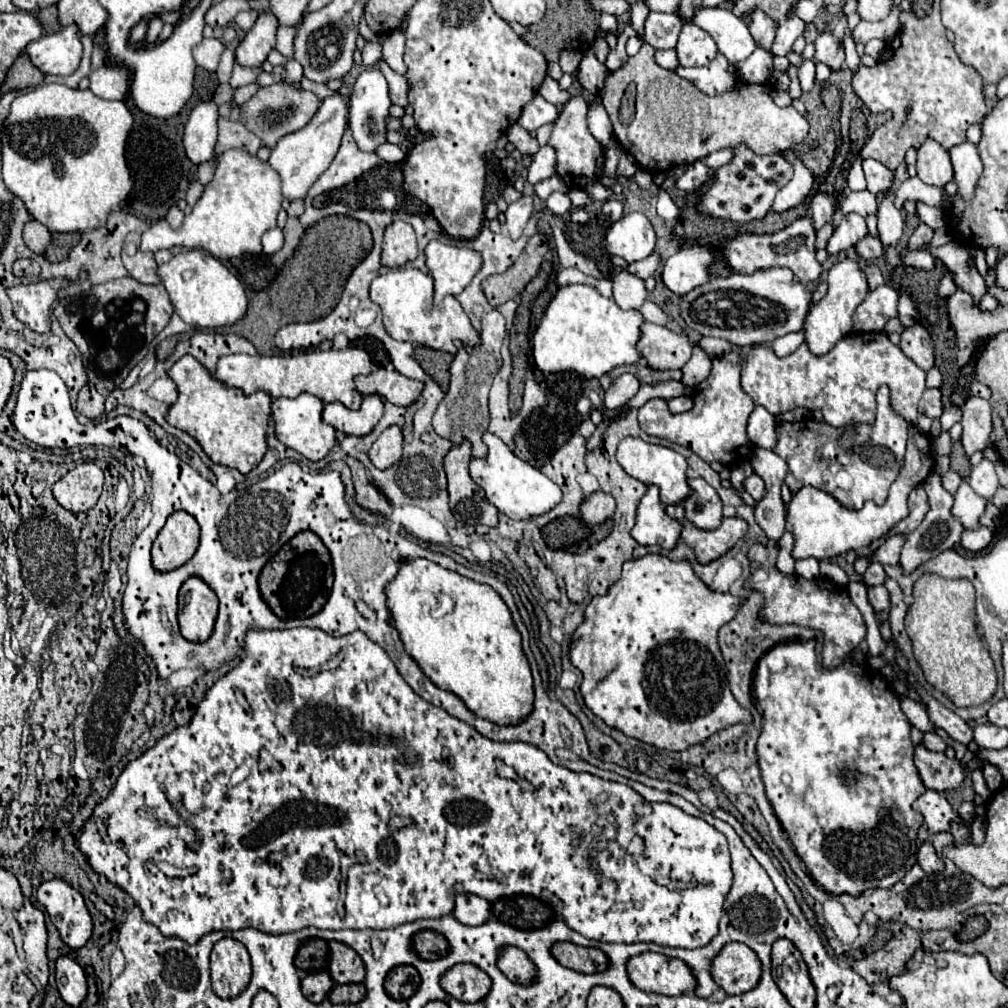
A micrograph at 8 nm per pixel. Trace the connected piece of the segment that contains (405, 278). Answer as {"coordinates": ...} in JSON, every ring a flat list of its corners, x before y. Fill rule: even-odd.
{"coordinates":[[391,269,385,275,379,275,371,283,371,299,381,307,383,313,383,325,387,333,397,341,417,341,419,345,457,353,455,339,463,341,463,345,477,345,479,333,471,325,469,317,465,315,461,303,455,297,443,299,443,307,437,309,433,305,433,279,419,271,419,269]]}

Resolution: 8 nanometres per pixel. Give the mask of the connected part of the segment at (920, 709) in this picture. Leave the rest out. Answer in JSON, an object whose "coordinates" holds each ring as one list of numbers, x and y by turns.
{"coordinates":[[901,699,901,709,909,717,909,723,913,727,917,727,919,731,923,731,923,733,935,731,935,725,929,721,925,707,917,705,917,701,913,701,913,699]]}

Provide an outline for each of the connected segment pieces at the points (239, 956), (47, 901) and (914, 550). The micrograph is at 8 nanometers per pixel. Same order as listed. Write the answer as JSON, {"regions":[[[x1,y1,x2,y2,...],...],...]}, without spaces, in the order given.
{"regions":[[[221,939,211,951,211,983,221,999,233,999,251,981,249,953,235,939]],[[51,879,41,883,35,897,39,905,45,907,65,945,69,945,71,949,79,949,89,941,93,923,77,889,61,879]],[[933,471,933,473,925,479,923,487,925,487,925,491,927,491,927,495,929,495,929,505,931,505,931,509,929,509,929,513,925,515,925,519,921,521,921,525,919,525,913,533,907,535,907,541,905,541,903,551,901,551,901,567,903,567,905,573,915,571,915,569,917,569,921,563,925,563,927,559,937,557,937,553,941,553,941,551,945,551,945,549,951,549,955,543,961,541,961,533,965,531,965,527,951,515,951,509,953,509,955,499,953,499,953,495,951,495,949,491,943,489,943,485,941,485,941,475]]]}

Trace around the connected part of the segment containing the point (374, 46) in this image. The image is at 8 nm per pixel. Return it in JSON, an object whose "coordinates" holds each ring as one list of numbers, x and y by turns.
{"coordinates":[[367,41,363,47,363,65,373,67,379,63,379,59,381,59,381,45,375,41]]}

